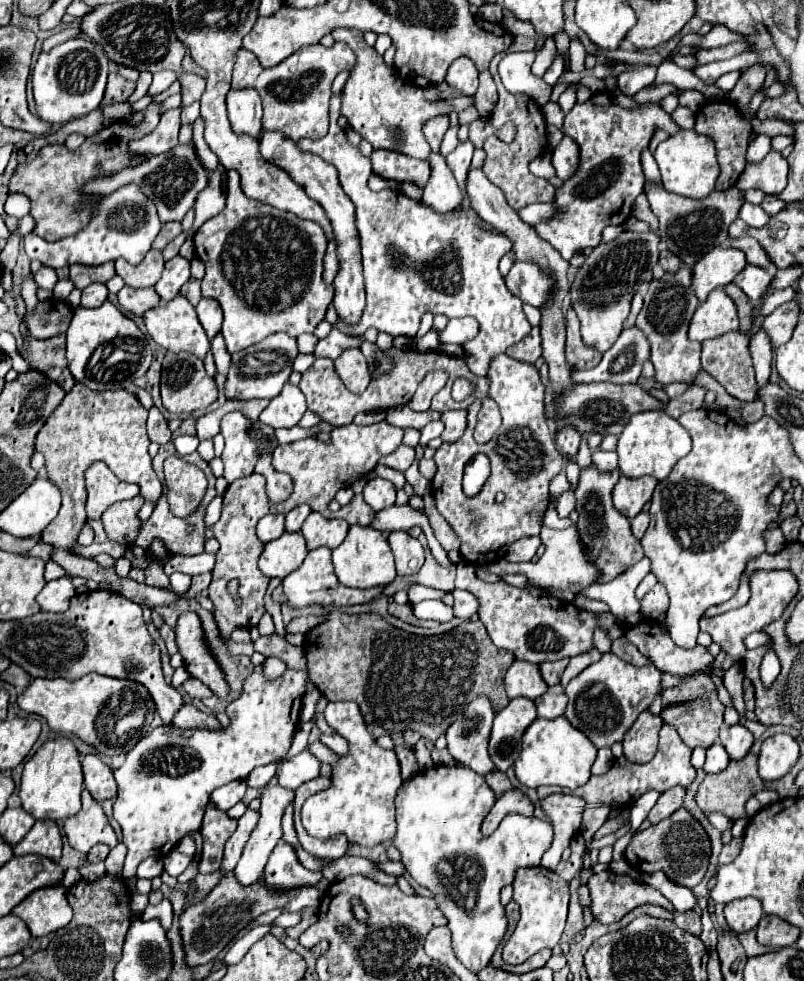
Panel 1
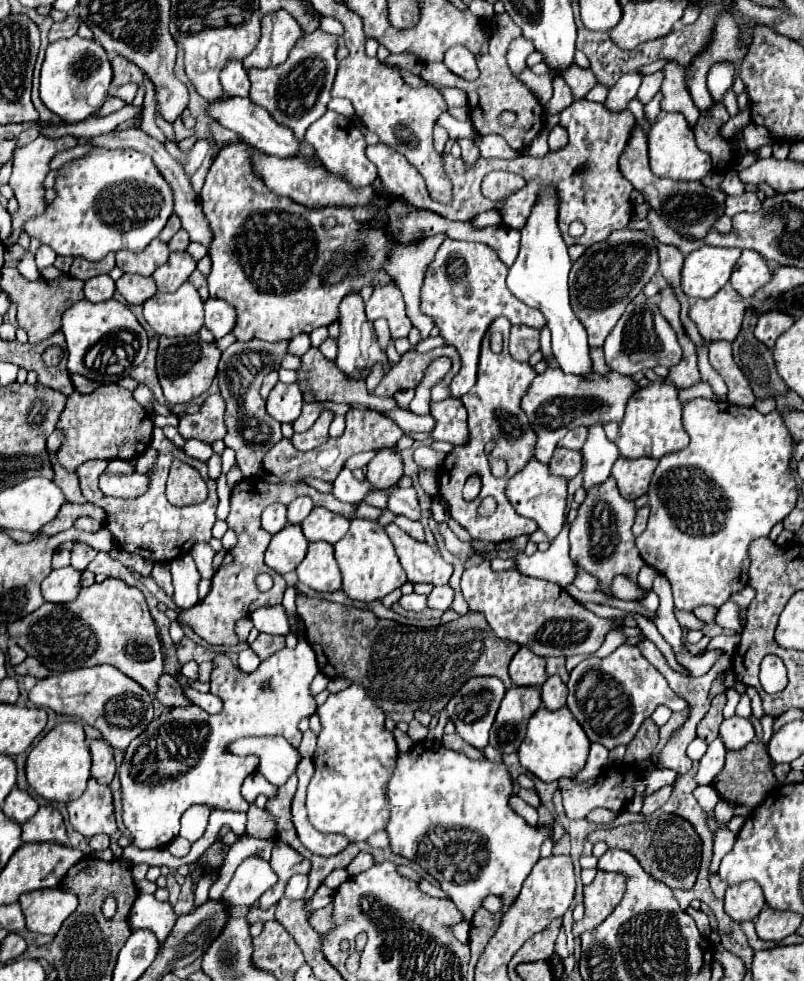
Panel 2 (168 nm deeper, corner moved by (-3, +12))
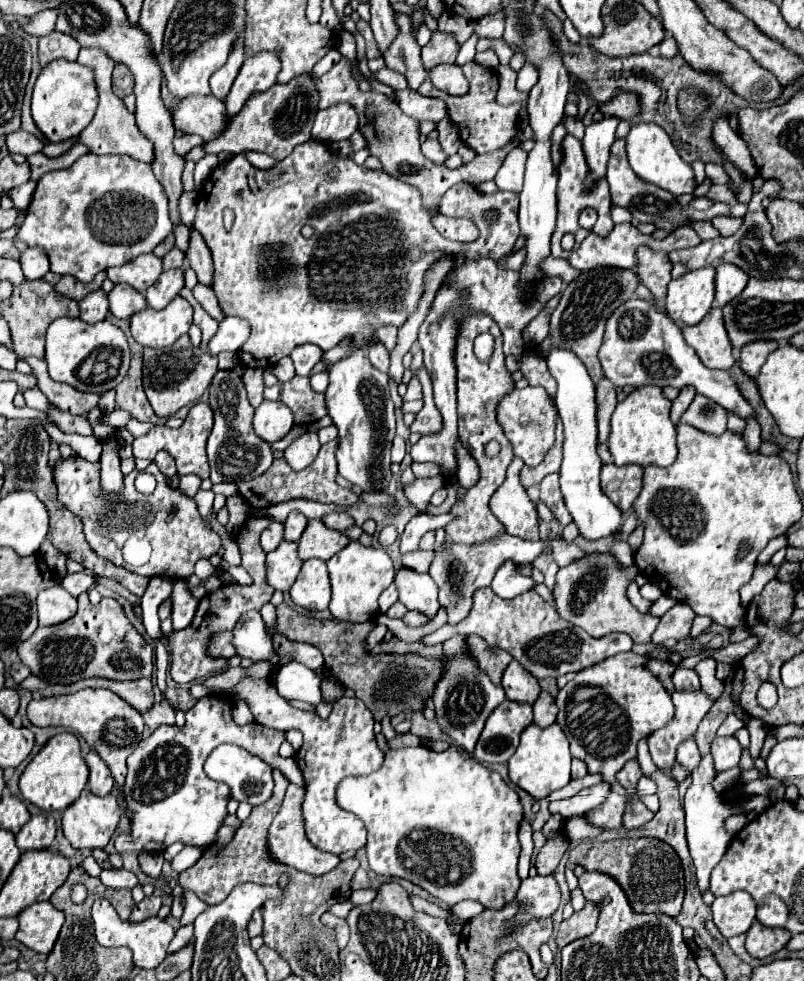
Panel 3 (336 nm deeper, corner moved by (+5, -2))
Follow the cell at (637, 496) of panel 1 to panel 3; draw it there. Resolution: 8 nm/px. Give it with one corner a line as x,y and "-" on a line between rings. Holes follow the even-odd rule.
605,464
601,470
601,488
609,500
621,510
629,512
635,498
643,486
643,468
641,466
615,466

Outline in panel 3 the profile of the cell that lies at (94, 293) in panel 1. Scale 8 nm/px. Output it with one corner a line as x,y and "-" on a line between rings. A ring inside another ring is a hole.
103,290
91,292
89,296
85,296
83,300
79,300
79,318
83,322
95,324
105,320
107,312
109,312
109,304
107,304
107,294

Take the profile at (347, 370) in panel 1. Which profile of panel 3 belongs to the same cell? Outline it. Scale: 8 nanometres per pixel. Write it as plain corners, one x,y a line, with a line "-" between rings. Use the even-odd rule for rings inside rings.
295,376
289,382
285,382
279,398
291,408
295,416
295,424
299,426
313,424
319,418
327,416
325,394
319,394
313,388
309,388
307,376

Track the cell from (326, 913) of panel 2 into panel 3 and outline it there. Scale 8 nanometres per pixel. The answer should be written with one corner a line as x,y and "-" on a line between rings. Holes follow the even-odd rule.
325,912
325,916
321,916
321,922
327,924
327,928
335,930
335,938
337,938
337,946
339,948
345,948
347,942
349,942
349,926
343,918
337,918
329,912

